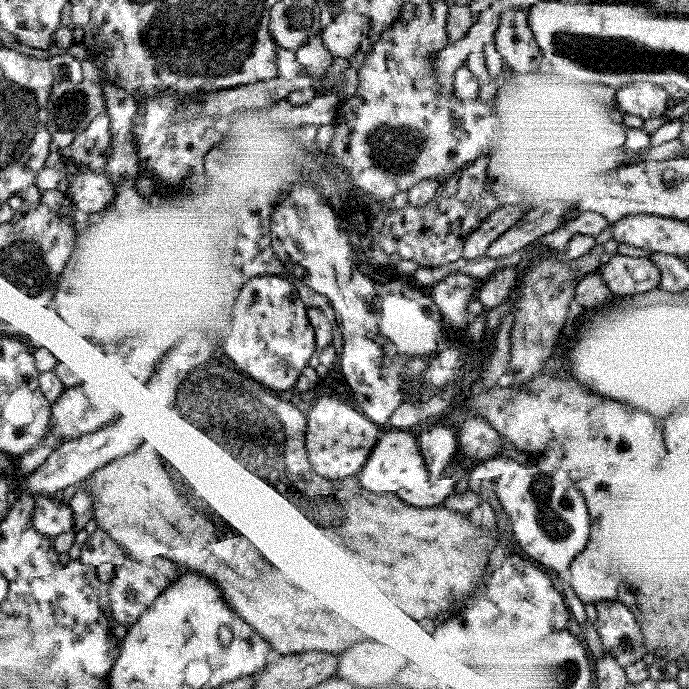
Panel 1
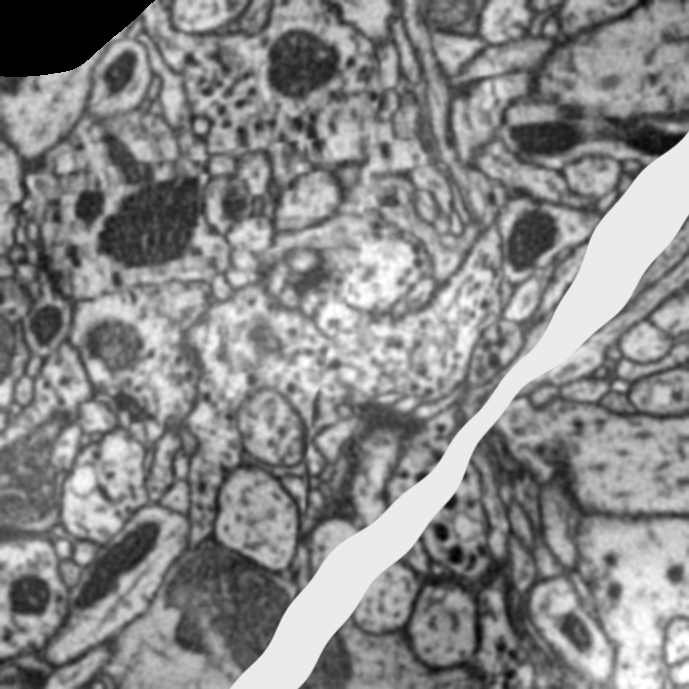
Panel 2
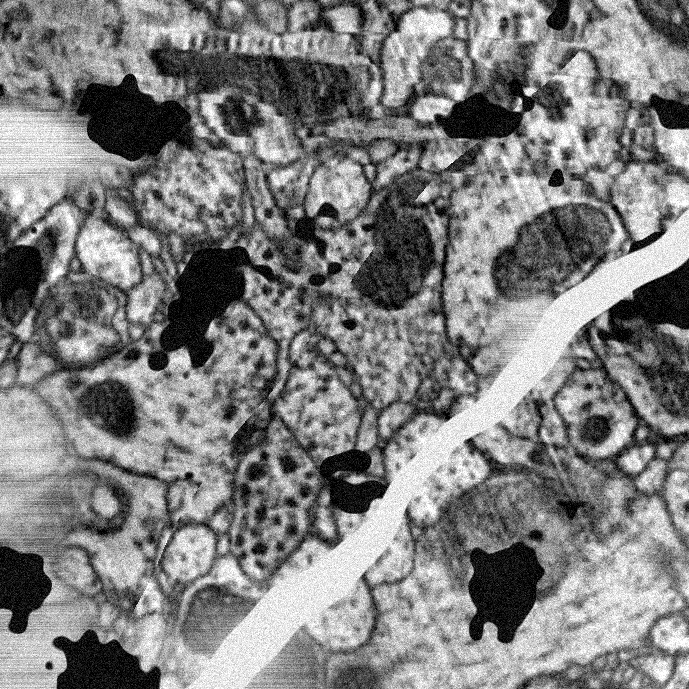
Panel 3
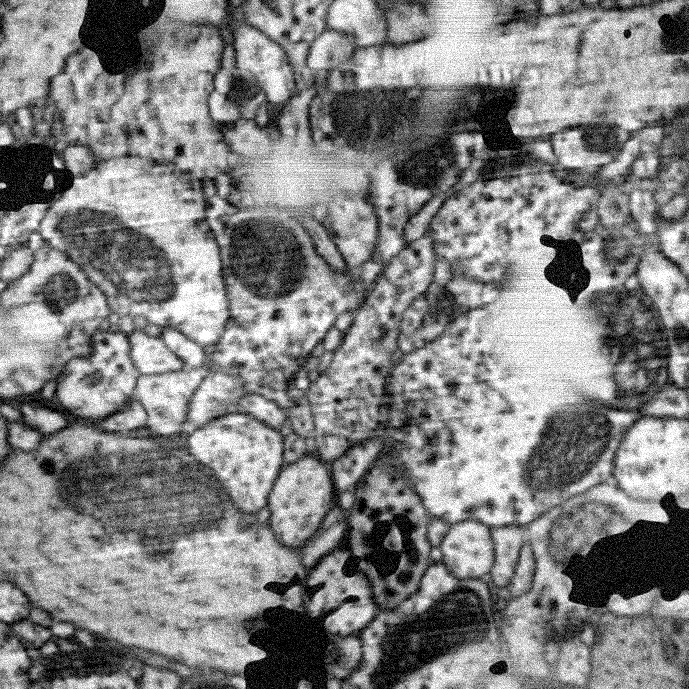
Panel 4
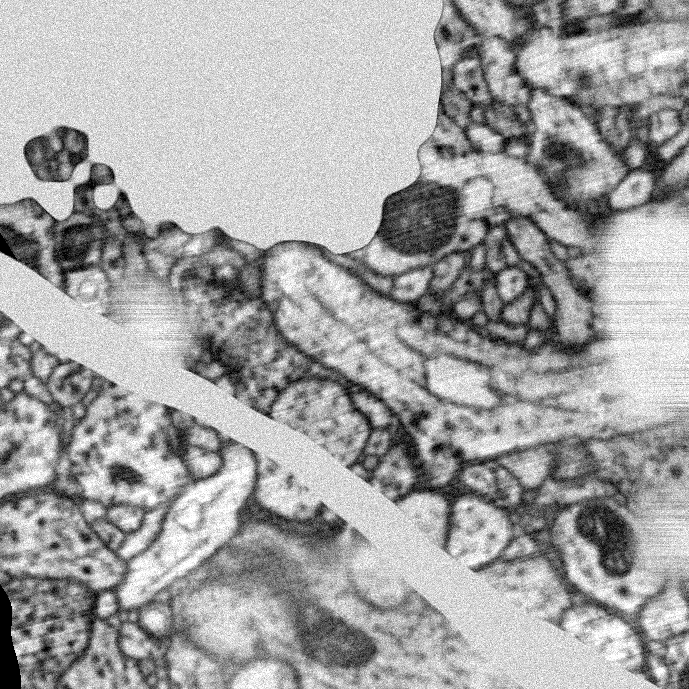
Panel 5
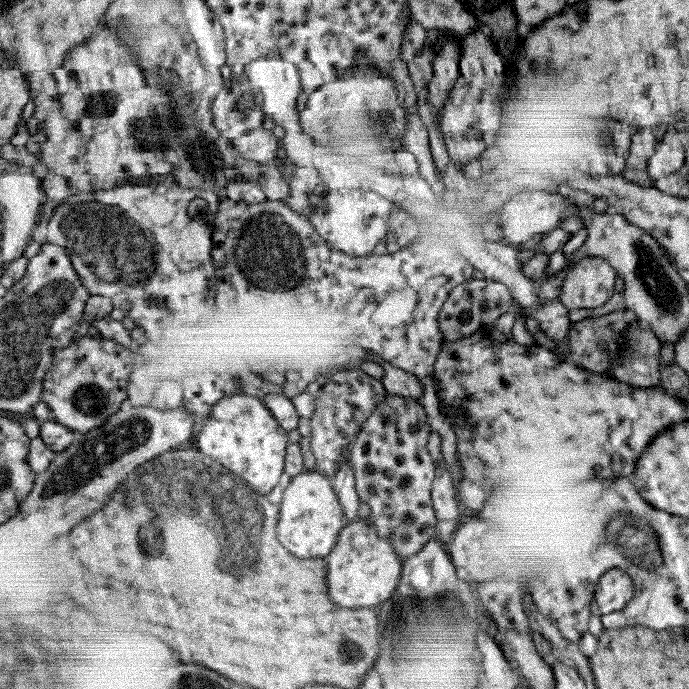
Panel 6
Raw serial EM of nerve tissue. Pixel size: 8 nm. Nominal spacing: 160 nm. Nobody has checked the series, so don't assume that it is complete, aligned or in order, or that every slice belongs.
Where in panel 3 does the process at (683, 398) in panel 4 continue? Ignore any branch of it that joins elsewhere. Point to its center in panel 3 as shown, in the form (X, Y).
(34, 364)

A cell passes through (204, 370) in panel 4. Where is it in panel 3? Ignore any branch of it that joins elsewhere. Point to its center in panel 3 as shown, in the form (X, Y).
(517, 421)

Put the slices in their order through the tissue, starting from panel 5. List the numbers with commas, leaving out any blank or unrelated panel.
5, 1, 2, 6, 3, 4

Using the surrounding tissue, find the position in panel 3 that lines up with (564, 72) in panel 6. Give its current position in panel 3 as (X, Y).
(125, 42)

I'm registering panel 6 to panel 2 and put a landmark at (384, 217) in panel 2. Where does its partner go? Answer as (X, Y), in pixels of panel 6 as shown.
(375, 171)

